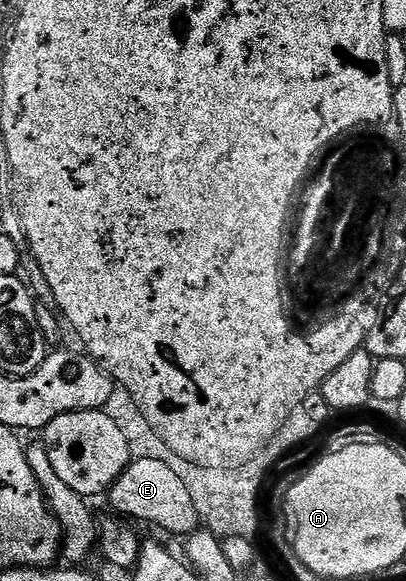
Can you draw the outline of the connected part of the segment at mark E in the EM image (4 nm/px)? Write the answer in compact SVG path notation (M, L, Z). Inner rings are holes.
M160 459L131 460L118 482L111 487L108 500L114 504L115 514L135 522L147 521L166 533L189 535L200 525L198 512L192 503L192 495L188 495L188 487L184 487L183 481L176 476L176 471L172 471L172 467L168 467L168 463Z

